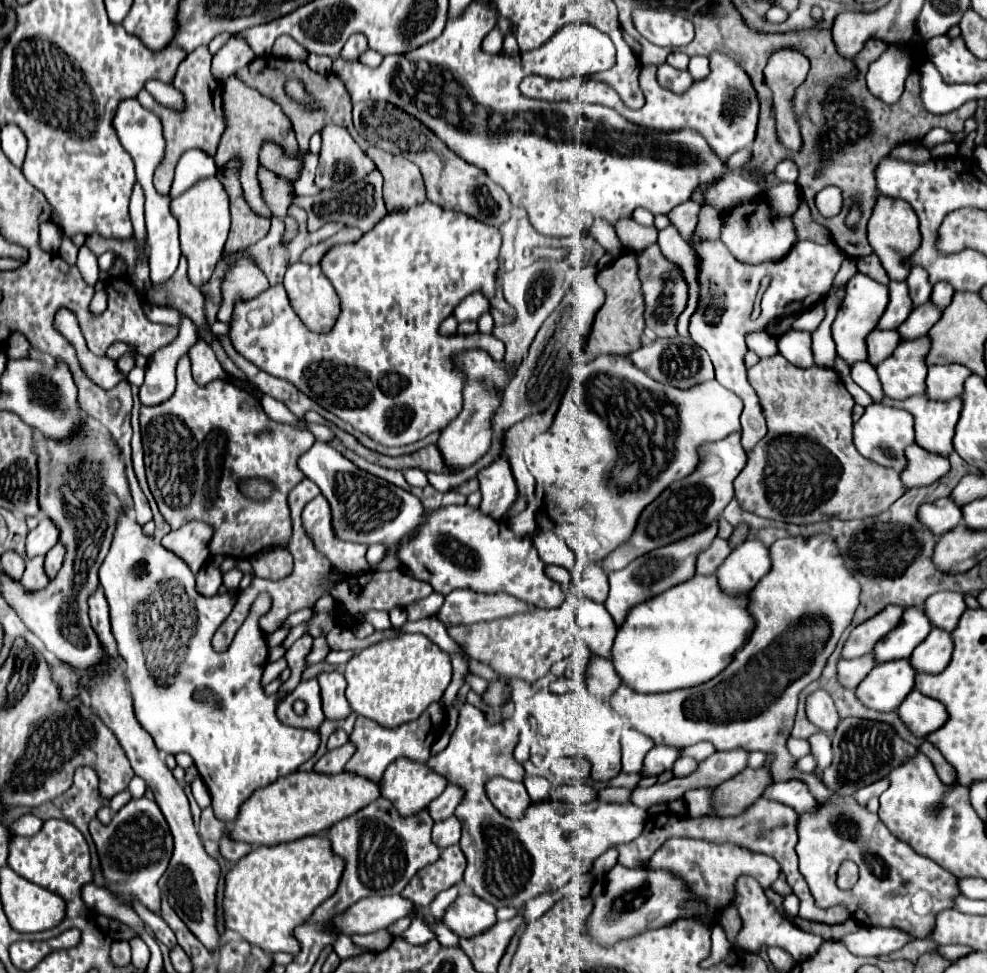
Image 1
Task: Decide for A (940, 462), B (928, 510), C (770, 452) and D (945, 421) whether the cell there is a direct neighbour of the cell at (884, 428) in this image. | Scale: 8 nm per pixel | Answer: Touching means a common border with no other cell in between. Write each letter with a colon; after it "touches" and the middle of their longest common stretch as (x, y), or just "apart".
A: touches (905, 456)
B: apart
C: touches (867, 457)
D: touches (906, 411)

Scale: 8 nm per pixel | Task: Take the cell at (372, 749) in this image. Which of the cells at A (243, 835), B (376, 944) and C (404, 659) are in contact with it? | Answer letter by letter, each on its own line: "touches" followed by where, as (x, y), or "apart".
A: touches (361, 776)
B: apart
C: touches (397, 725)

